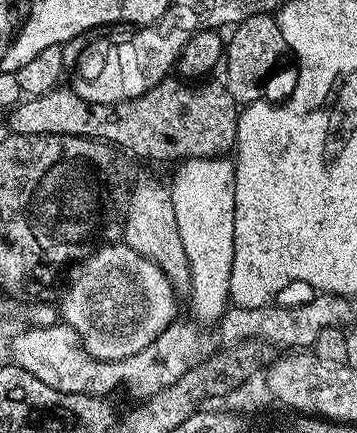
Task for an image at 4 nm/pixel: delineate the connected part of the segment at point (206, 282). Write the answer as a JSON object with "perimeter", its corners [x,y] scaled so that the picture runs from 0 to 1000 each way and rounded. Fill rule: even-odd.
{"perimeter":[[[633,360],[538,365],[496,381],[487,409],[471,418],[482,487],[493,492],[493,522],[504,531],[504,559],[515,559],[515,587],[527,587],[532,626],[532,721],[557,751],[608,751],[647,709],[644,654],[650,651],[650,596],[655,594],[655,524],[661,522],[661,439],[655,436],[655,370]]]}

